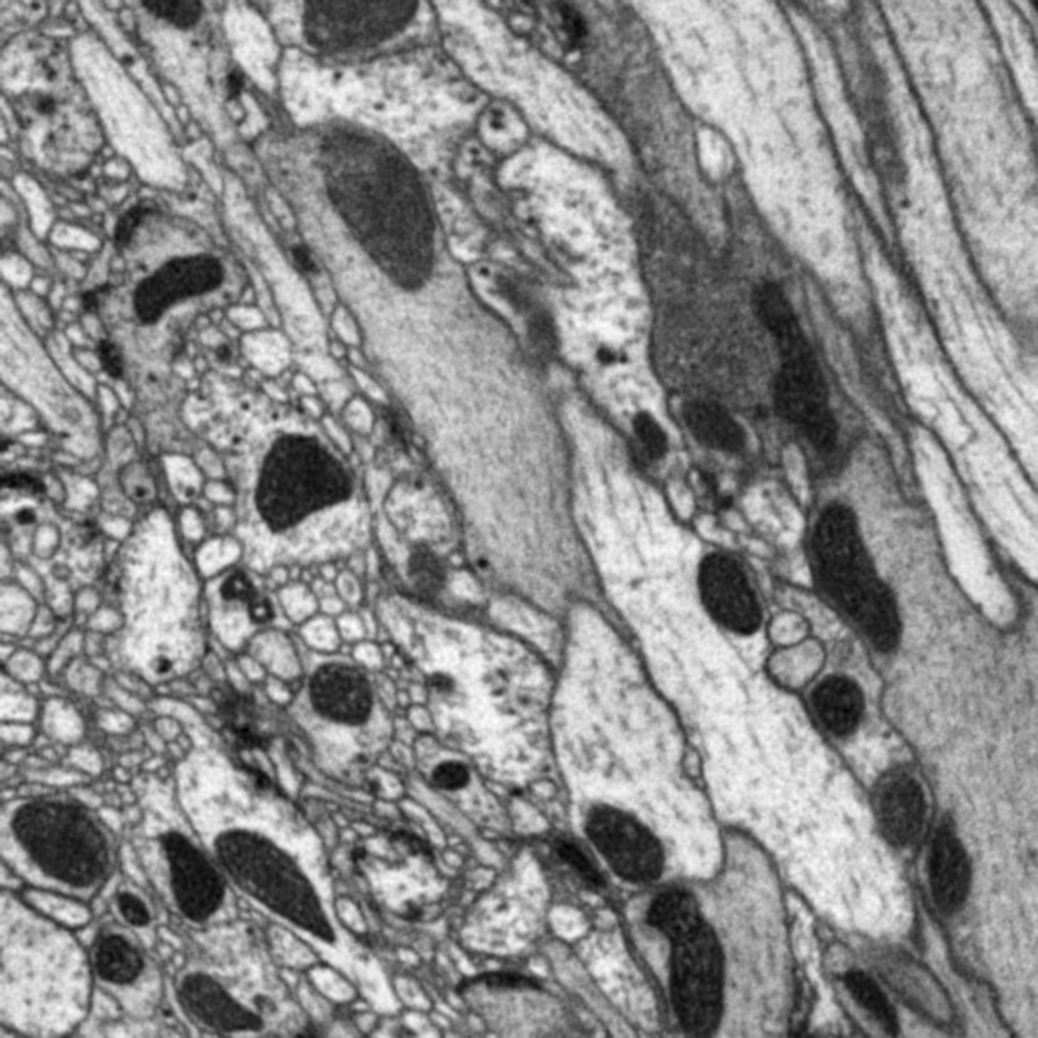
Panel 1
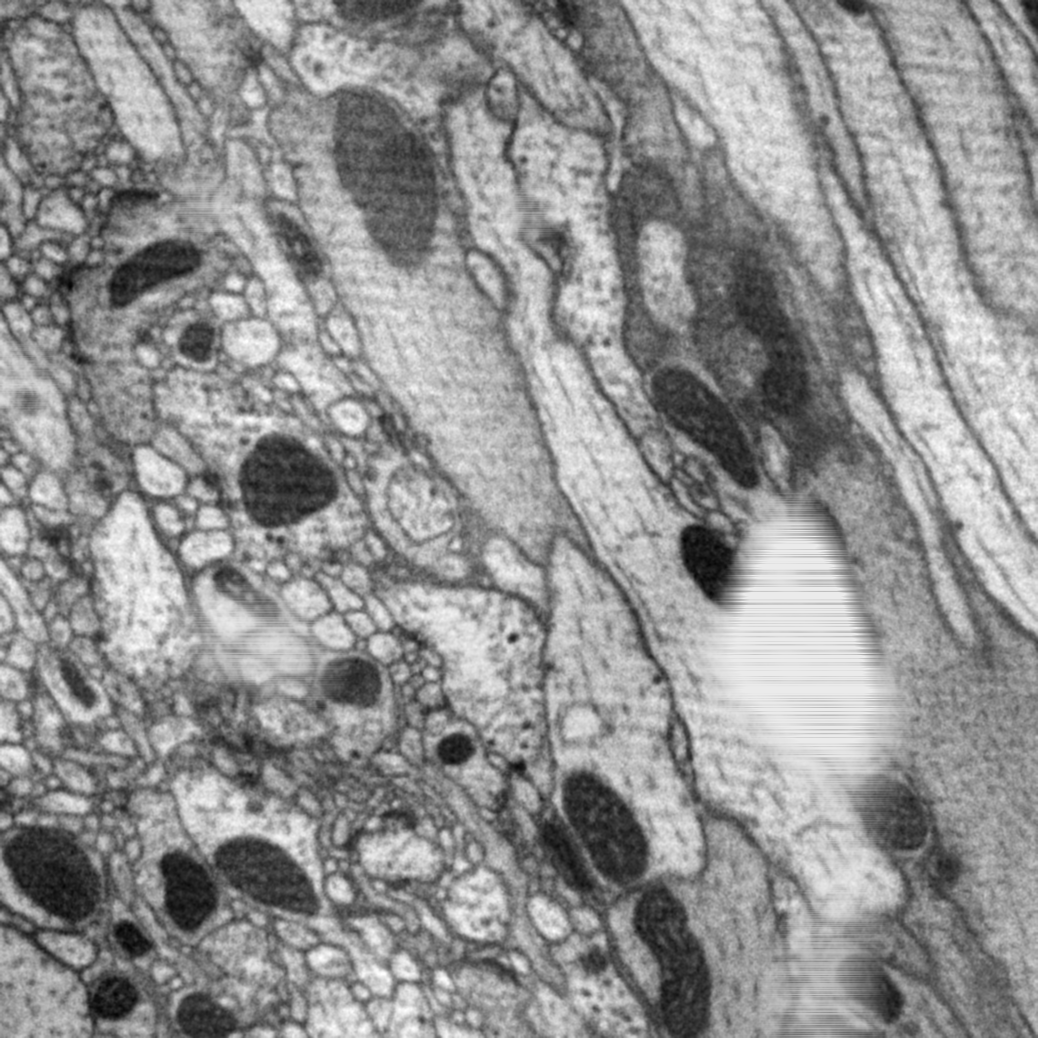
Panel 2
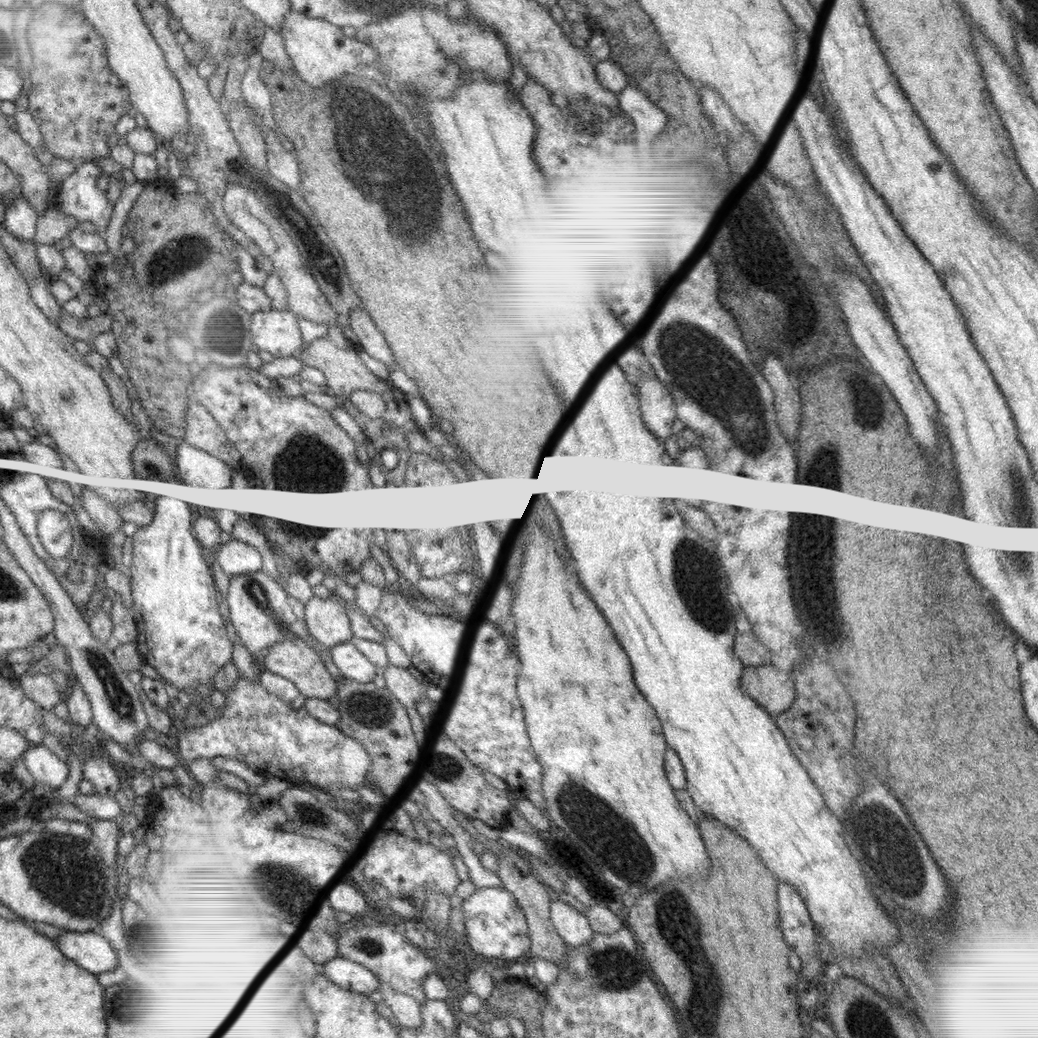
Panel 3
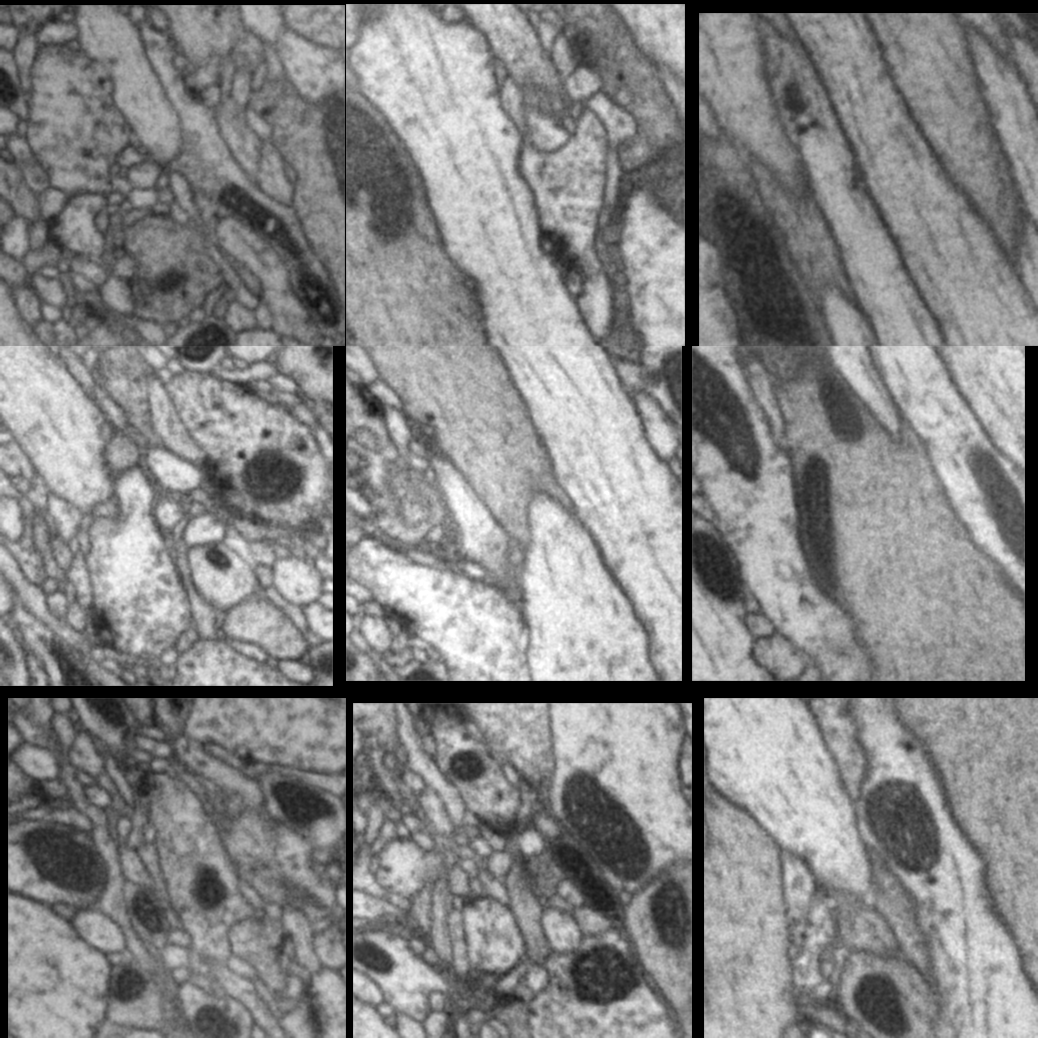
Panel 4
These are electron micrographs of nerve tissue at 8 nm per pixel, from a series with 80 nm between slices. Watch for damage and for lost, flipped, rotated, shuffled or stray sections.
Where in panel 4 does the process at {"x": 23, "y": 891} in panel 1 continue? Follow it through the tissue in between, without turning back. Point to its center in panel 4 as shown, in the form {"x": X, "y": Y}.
{"x": 91, "y": 926}

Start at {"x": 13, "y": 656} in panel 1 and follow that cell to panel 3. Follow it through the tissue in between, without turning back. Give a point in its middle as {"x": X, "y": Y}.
{"x": 41, "y": 688}

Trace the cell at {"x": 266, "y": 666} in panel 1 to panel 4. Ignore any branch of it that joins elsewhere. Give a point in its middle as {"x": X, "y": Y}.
{"x": 256, "y": 620}

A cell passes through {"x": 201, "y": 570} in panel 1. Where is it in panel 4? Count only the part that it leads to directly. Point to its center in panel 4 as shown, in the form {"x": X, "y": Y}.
{"x": 206, "y": 529}

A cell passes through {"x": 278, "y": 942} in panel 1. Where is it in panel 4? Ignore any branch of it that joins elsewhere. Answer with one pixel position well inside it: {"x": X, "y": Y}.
{"x": 327, "y": 945}

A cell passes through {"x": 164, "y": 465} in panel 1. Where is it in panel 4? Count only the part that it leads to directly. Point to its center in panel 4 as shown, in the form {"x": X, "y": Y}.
{"x": 171, "y": 473}

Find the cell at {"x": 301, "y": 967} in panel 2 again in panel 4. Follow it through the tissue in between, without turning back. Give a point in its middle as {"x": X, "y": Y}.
{"x": 299, "y": 929}

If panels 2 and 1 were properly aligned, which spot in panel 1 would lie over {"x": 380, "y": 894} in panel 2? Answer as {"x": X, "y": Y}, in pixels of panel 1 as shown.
{"x": 392, "y": 923}

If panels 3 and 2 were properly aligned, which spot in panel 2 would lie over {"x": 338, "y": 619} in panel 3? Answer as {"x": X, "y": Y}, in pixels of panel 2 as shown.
{"x": 321, "y": 593}

